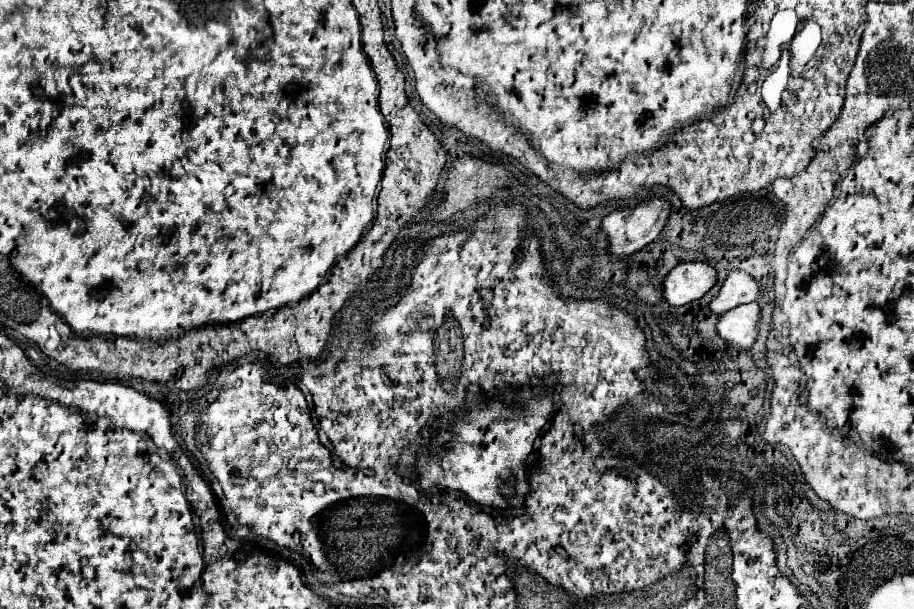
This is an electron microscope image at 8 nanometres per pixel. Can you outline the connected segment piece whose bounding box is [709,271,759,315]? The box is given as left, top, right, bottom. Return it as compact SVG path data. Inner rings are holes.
M733 271L729 273L719 295L711 301L709 307L713 313L721 315L731 311L737 305L757 301L757 297L759 297L759 283L745 271Z

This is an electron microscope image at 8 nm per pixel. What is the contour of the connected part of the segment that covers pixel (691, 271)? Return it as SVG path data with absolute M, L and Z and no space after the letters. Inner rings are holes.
M681 263L665 279L665 299L681 307L701 299L717 283L717 269L709 263Z

